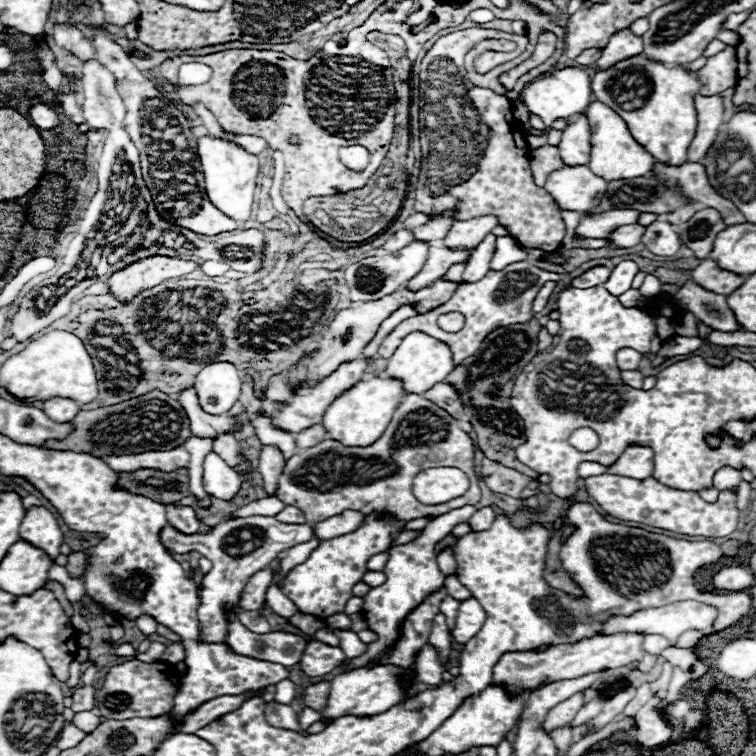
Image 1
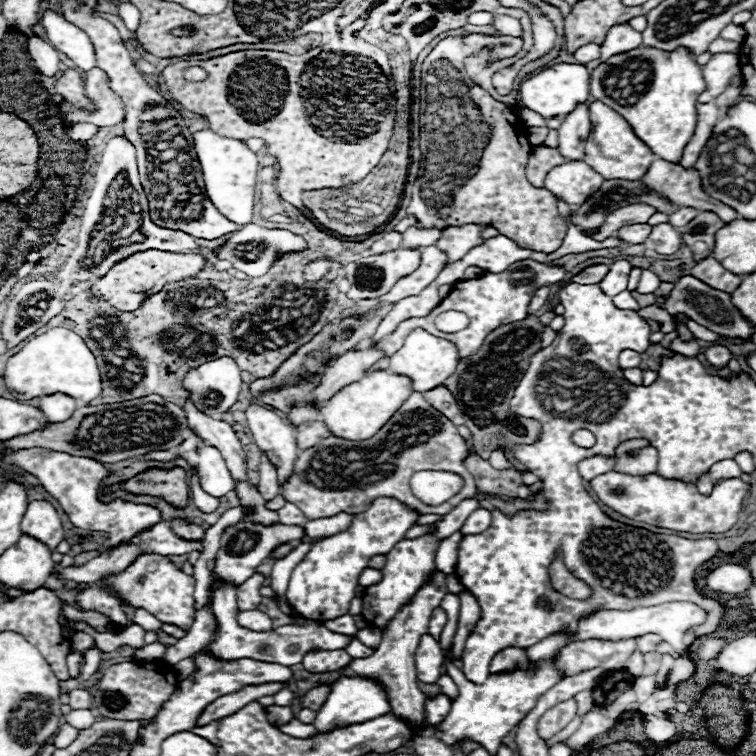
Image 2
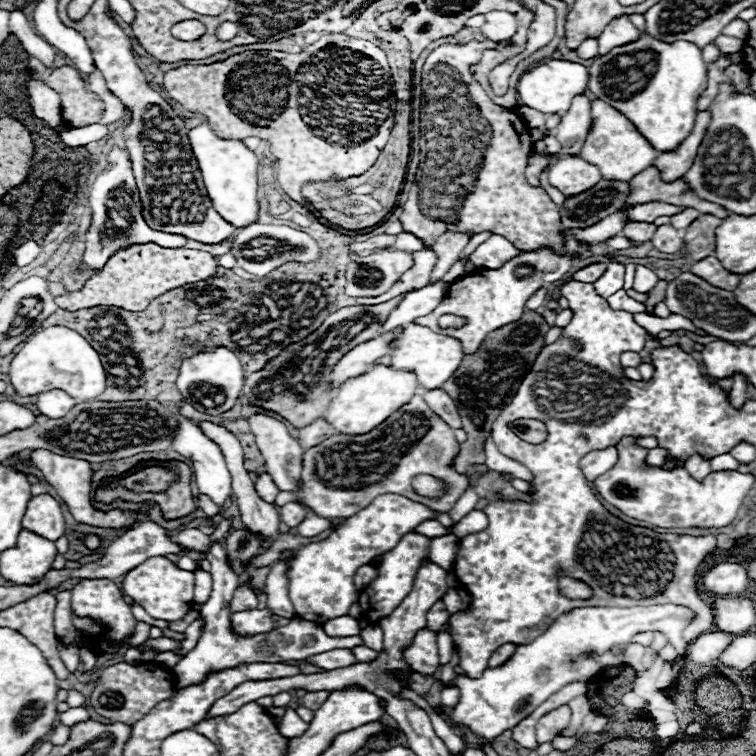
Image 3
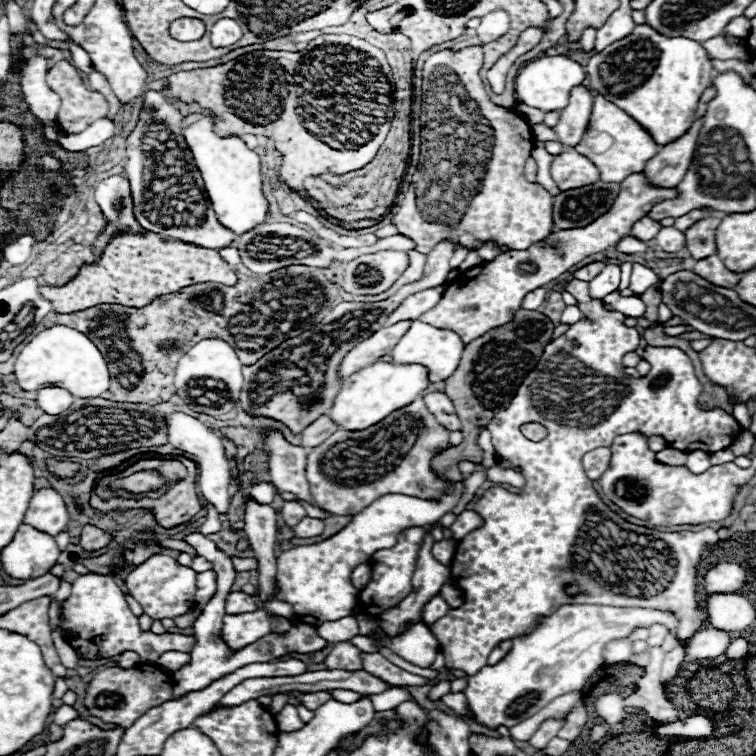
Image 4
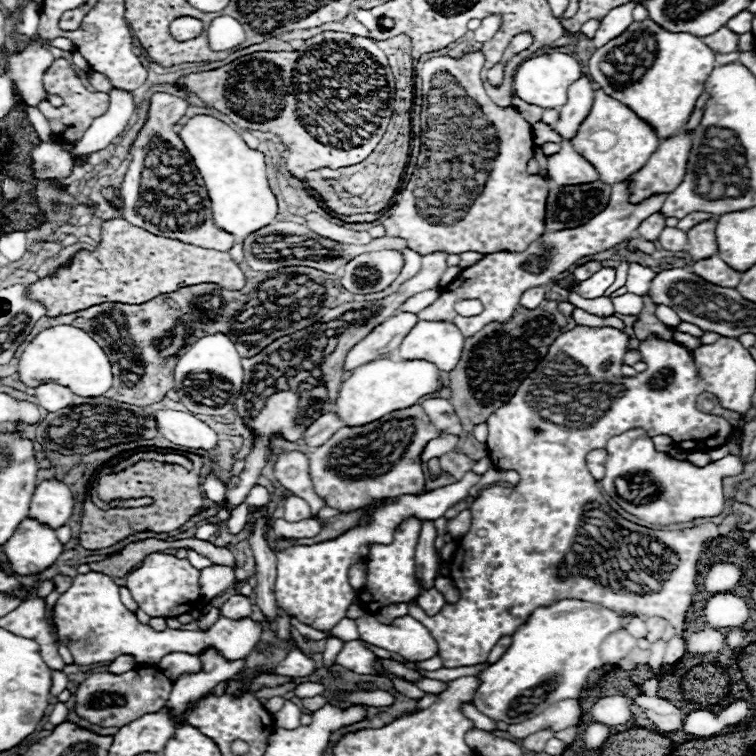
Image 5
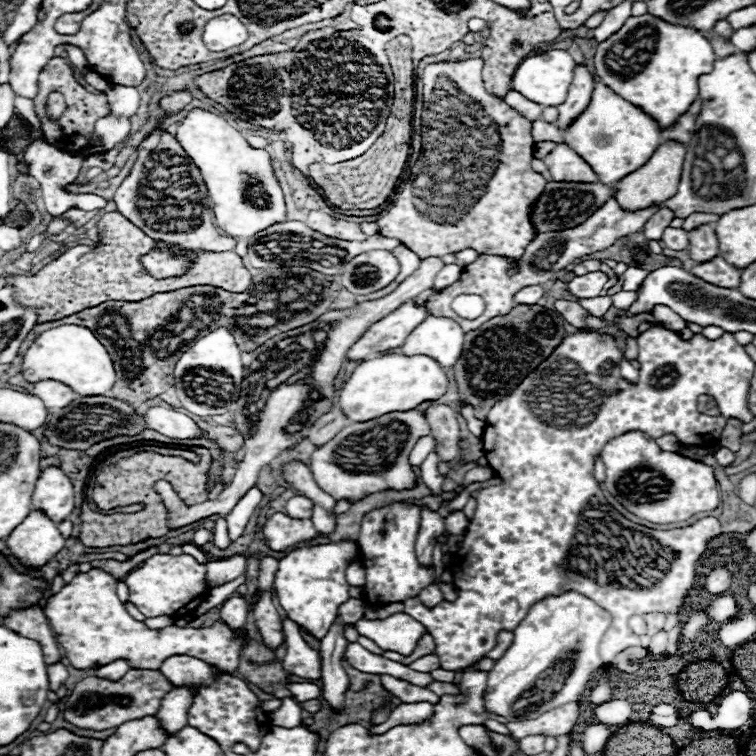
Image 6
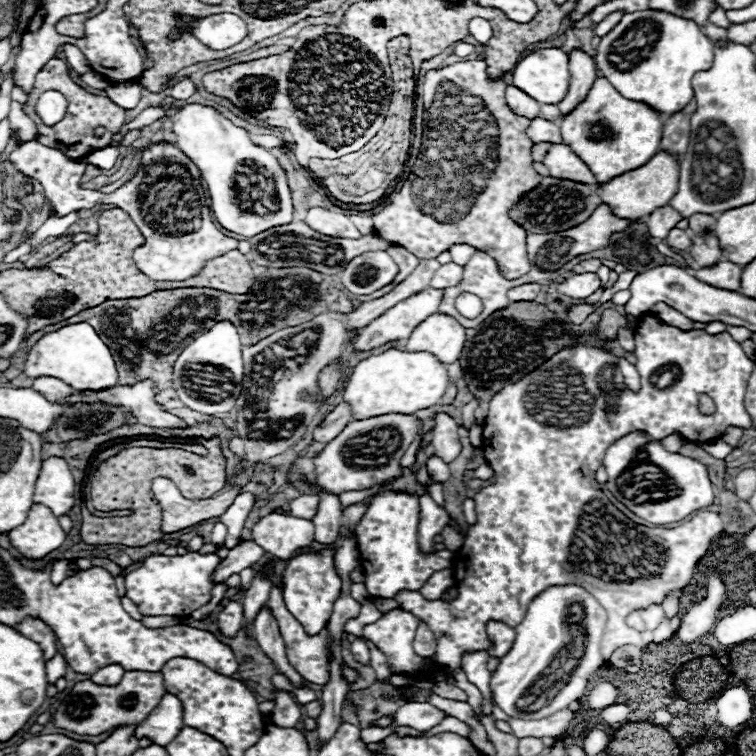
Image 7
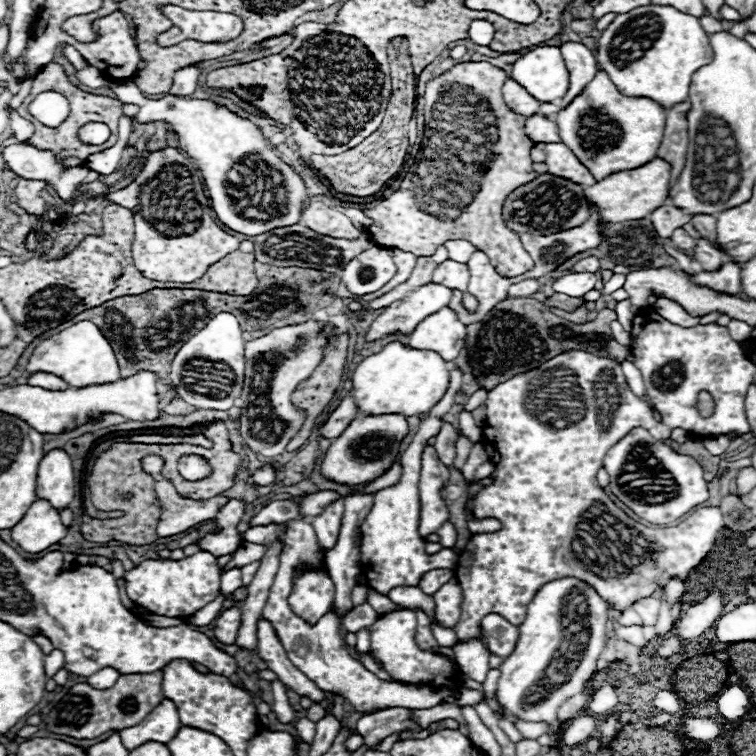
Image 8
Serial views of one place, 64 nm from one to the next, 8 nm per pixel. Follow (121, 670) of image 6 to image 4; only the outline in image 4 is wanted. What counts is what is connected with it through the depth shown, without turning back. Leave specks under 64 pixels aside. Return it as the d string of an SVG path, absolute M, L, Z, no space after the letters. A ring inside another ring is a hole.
M124 652L124 654L120 654L120 658L118 658L118 666L120 668L134 668L136 664L140 664L140 656L136 654L136 652Z

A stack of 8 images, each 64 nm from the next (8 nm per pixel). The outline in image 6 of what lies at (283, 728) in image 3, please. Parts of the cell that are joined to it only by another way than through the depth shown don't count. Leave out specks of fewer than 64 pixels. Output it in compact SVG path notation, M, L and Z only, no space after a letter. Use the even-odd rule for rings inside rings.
M284 698L282 706L270 714L274 726L282 728L296 728L302 724L302 708L294 698Z

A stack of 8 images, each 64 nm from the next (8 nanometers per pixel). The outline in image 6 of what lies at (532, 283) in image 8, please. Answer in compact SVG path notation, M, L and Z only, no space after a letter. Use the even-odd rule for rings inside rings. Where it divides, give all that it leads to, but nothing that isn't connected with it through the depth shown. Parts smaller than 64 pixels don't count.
M526 286L522 290L518 290L518 294L514 294L514 302L516 304L538 304L538 300L544 296L544 288L542 286Z

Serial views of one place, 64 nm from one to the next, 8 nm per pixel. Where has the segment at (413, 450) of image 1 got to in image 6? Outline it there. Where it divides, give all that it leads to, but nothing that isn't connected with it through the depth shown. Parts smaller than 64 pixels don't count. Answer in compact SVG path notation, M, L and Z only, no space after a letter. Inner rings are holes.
M418 410L386 414L370 422L352 422L344 426L328 444L312 452L310 470L314 482L334 500L362 500L372 492L386 488L412 488L416 476L408 464L408 454L420 436L430 436L430 426Z

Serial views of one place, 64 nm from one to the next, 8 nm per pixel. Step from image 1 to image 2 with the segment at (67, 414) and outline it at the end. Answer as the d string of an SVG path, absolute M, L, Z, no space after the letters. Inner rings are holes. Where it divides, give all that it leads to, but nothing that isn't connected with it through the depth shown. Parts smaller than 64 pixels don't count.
M48 394L40 398L38 408L50 422L64 422L76 410L76 400L66 394Z

